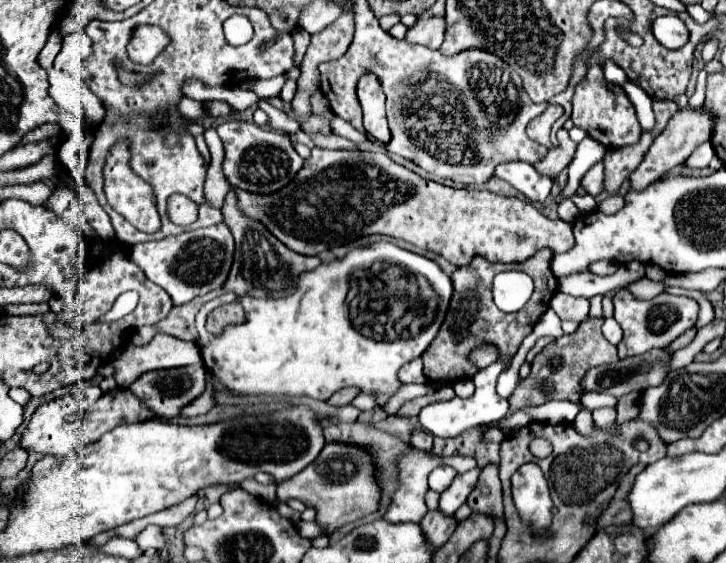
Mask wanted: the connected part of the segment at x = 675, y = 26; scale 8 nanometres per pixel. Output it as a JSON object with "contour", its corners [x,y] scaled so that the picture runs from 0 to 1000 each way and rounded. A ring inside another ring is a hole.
{"contour":[[[919,27],[919,30],[902,34],[902,41],[899,41],[899,62],[919,87],[935,87],[949,69],[949,55],[946,55],[944,41],[933,27]]]}

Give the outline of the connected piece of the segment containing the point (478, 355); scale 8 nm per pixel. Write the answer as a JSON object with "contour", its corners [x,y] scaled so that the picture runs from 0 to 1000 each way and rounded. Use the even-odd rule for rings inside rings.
{"contour":[[[663,613],[663,616],[657,616],[657,620],[649,627],[649,641],[652,641],[660,655],[665,655],[665,652],[671,652],[671,648],[676,648],[676,645],[685,641],[685,620],[682,620],[679,613]]]}

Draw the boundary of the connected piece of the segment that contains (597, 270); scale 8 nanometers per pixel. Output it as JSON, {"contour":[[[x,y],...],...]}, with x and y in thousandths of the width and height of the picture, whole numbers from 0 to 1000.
{"contour":[[[829,462],[829,464],[815,467],[811,472],[811,481],[822,488],[832,490],[832,488],[842,488],[847,485],[850,476],[851,476],[851,469],[848,472],[848,469],[844,464]]]}

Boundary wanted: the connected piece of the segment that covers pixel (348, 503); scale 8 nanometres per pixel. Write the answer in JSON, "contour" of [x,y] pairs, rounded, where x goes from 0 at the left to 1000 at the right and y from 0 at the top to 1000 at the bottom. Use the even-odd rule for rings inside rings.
{"contour":[[[453,783],[428,826],[423,826],[406,847],[384,858],[382,886],[395,890],[401,883],[415,886],[423,901],[431,901],[437,908],[434,922],[450,933],[450,947],[459,947],[475,929],[500,922],[517,911],[525,890],[525,861],[519,851],[517,808],[497,790]]]}

